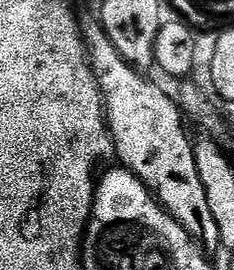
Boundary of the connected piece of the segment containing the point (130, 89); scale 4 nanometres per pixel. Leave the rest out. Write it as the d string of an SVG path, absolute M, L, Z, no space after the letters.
M102 28L86 31L85 45L87 60L103 97L107 128L111 132L111 143L115 145L114 157L119 158L118 165L136 174L147 185L164 210L189 232L192 242L199 243L204 251L218 251L217 220L213 220L213 212L209 212L205 184L201 184L201 175L197 172L195 142L183 127L185 114L180 103L176 99L174 102L157 83L146 82L143 79L146 77L113 48L113 40L109 40Z

